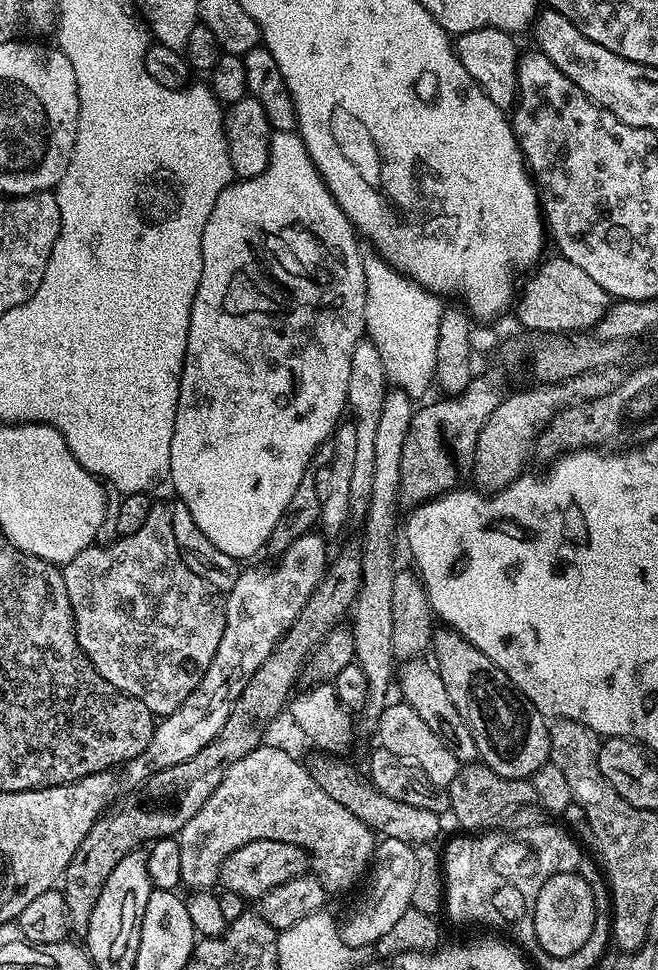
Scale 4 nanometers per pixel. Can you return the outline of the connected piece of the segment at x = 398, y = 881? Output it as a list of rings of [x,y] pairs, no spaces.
[[[383,837],[373,851],[370,876],[371,872],[372,887],[361,896],[355,916],[350,917],[345,924],[343,921],[340,928],[340,937],[351,948],[375,945],[402,918],[405,910],[411,907],[415,881],[418,878],[416,848],[406,841]]]

